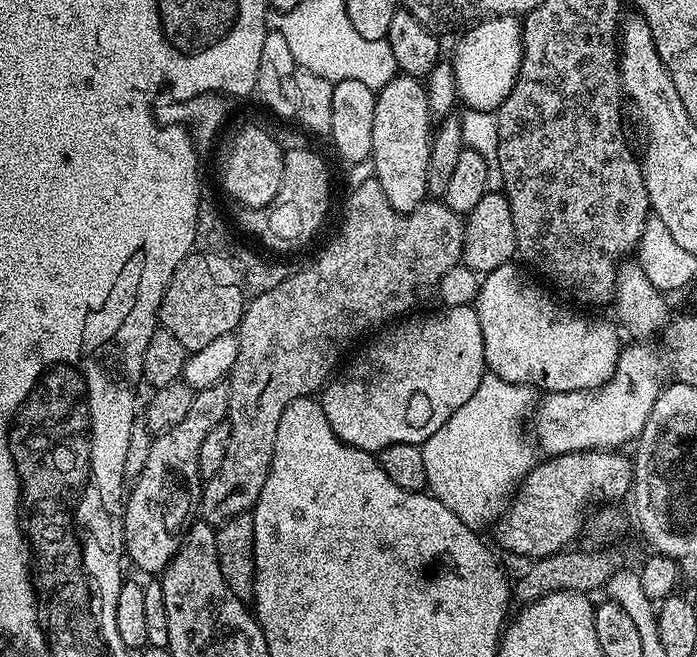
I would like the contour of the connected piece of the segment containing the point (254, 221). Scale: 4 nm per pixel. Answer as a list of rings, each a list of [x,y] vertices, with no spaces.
[[[304,146],[304,156],[292,156],[292,160],[284,160],[287,164],[292,164],[292,172],[288,172],[288,176],[282,174],[282,186],[270,203],[264,208],[244,208],[241,211],[240,220],[244,223],[245,230],[253,232],[266,247],[273,248],[276,252],[292,252],[295,248],[302,247],[323,226],[324,219],[328,216],[328,203],[332,200],[332,176],[328,173],[328,164],[323,160],[323,155],[315,151],[312,156],[308,156],[311,150],[311,147]]]

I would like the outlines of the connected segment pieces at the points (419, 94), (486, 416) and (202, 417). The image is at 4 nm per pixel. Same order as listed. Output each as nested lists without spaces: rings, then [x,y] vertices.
[[[397,74],[388,85],[376,92],[374,138],[370,158],[374,162],[376,171],[374,178],[382,186],[386,198],[390,201],[390,206],[394,206],[396,212],[413,212],[417,206],[425,203],[429,195],[426,186],[426,170],[430,166],[433,131],[434,117],[428,101],[428,90],[417,77]]]
[[[485,374],[478,390],[474,390],[474,398],[470,398],[470,402],[465,402],[463,406],[458,406],[450,422],[446,422],[446,426],[440,427],[424,441],[422,459],[426,465],[427,491],[440,500],[442,506],[458,514],[467,528],[491,529],[503,517],[521,480],[536,467],[538,452],[533,441],[524,437],[524,419],[527,416],[529,419],[537,400],[537,393],[527,384],[506,382],[497,376]]]
[[[221,382],[209,388],[199,389],[192,397],[190,411],[186,413],[186,418],[182,418],[178,426],[159,433],[153,439],[150,446],[150,458],[146,458],[146,466],[142,468],[142,474],[127,493],[124,505],[124,551],[127,559],[129,561],[132,559],[142,571],[152,572],[148,574],[163,573],[165,566],[184,545],[184,540],[197,519],[202,491],[202,481],[198,470],[198,450],[202,447],[202,438],[206,438],[206,434],[210,434],[214,426],[225,423],[229,402],[227,383]]]

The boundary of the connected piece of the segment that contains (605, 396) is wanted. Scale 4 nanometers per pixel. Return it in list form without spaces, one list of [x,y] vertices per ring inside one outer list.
[[[632,342],[629,348],[627,345],[618,358],[615,374],[601,388],[547,393],[539,401],[534,412],[537,436],[535,439],[538,441],[539,451],[548,456],[561,456],[575,452],[620,450],[625,447],[623,444],[631,445],[639,440],[642,430],[646,426],[646,418],[650,418],[650,410],[654,410],[654,402],[666,387],[666,379],[664,380],[664,372],[666,376],[665,357],[663,360],[648,344],[651,343]]]

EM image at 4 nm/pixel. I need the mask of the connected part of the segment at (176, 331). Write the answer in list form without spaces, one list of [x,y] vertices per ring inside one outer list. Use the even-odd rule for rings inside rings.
[[[190,254],[180,263],[178,270],[174,270],[174,278],[170,278],[166,286],[166,294],[160,303],[158,324],[159,327],[170,330],[170,334],[174,334],[174,338],[178,338],[178,342],[182,342],[184,349],[191,354],[214,342],[214,338],[231,336],[239,329],[244,314],[238,314],[237,318],[214,312],[222,308],[228,306],[214,306],[214,300],[200,300],[200,259],[195,259]]]

